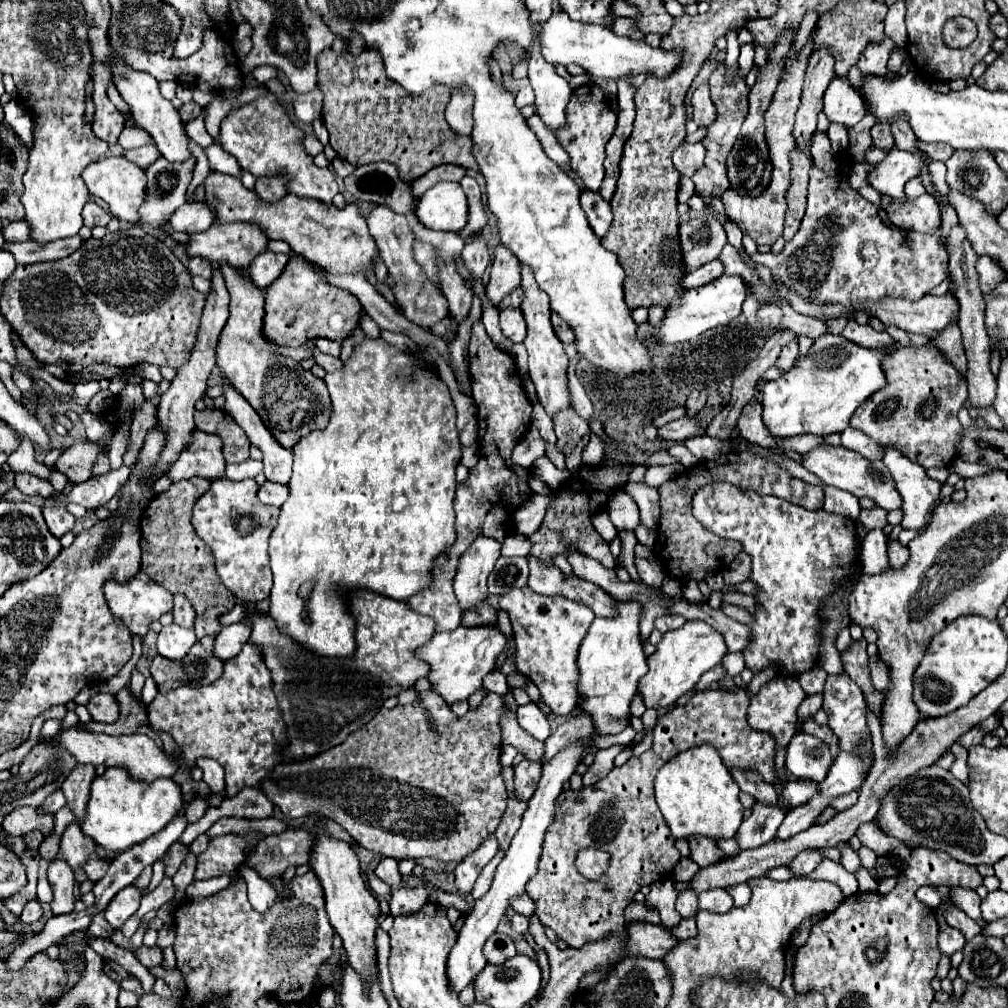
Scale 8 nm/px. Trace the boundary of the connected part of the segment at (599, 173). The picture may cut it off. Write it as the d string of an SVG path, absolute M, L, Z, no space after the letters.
M583 84L573 90L571 102L567 108L567 122L565 122L565 128L561 128L561 132L557 132L557 142L569 154L569 166L583 180L585 190L599 192L601 180L605 176L605 168L603 168L605 144L609 142L609 138L615 130L615 122L617 122L617 116L609 108L601 88L597 88L595 84Z

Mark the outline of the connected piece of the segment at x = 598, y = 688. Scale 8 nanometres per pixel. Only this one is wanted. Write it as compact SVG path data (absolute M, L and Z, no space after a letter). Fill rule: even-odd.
M617 602L619 616L595 618L585 640L581 642L577 668L577 694L579 710L593 720L595 734L611 736L619 734L629 726L629 706L637 692L637 682L647 672L647 658L643 654L643 644L639 638L639 618L641 604L637 602Z

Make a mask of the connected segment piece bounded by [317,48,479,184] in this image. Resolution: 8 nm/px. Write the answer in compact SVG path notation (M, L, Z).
M325 48L317 56L317 78L325 94L321 116L339 158L353 166L379 160L391 162L399 168L401 180L407 184L441 164L457 164L479 172L471 154L471 136L457 136L445 120L449 88L429 88L421 96L405 92L385 76L381 54L373 52L373 48L365 48L357 56L351 52L337 54L333 48Z

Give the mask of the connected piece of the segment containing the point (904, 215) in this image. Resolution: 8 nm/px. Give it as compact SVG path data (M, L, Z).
M923 194L915 200L907 196L901 200L891 200L885 208L889 220L901 230L917 232L933 232L941 226L941 212L935 204L933 196Z

